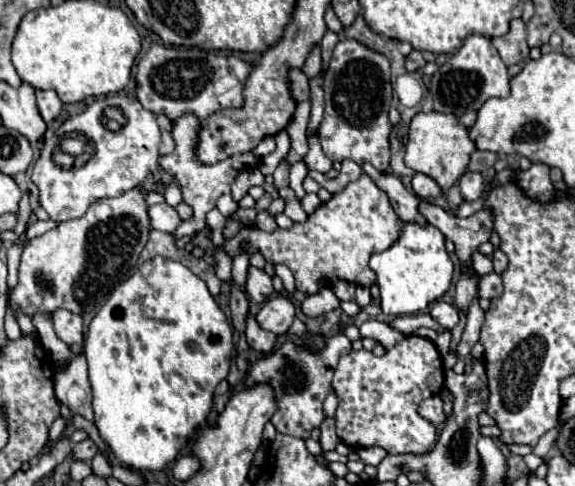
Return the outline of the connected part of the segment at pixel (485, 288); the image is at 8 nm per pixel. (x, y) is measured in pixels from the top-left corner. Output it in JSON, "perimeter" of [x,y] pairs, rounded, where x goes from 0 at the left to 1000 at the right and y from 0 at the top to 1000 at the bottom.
{"perimeter":[[[850,562],[833,574],[833,611],[861,615],[868,611],[868,603],[875,603],[875,582],[864,562]]]}

